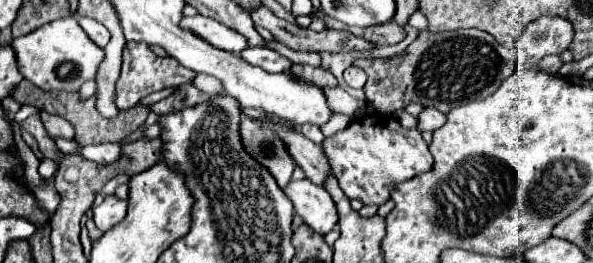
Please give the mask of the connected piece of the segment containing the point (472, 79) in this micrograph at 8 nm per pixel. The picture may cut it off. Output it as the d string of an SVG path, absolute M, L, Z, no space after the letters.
M424 29L404 53L390 59L356 59L354 65L366 71L367 82L363 90L376 113L390 115L410 103L448 113L456 107L456 101L458 105L466 105L492 95L500 83L514 73L516 51L502 47L492 35L480 29L444 33L430 33Z

